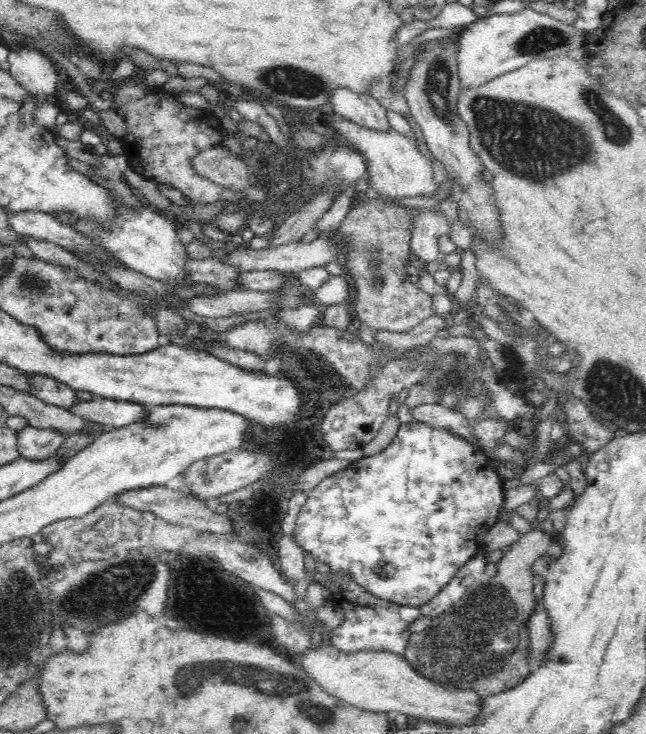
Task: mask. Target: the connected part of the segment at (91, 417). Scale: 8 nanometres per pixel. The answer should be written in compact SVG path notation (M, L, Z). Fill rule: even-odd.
M93 395L92 400L76 402L66 409L85 421L109 428L120 428L147 417L145 406L138 403L116 401Z

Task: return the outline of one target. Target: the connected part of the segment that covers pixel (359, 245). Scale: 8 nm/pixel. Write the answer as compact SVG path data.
M370 195L357 201L330 234L340 246L338 260L354 289L349 307L358 313L362 324L374 330L410 332L418 323L435 315L433 297L406 277L406 268L415 263L411 238L413 222L421 210L390 204Z

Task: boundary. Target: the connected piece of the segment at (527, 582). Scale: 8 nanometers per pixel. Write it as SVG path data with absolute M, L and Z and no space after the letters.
M541 528L521 534L514 544L503 549L503 557L497 562L496 576L486 580L481 587L473 588L451 609L431 620L429 627L419 634L411 634L403 656L422 676L441 685L462 690L476 691L483 699L504 692L520 684L530 674L527 658L529 651L528 618L534 610L532 588L537 579L531 571L532 564L548 552L553 538Z

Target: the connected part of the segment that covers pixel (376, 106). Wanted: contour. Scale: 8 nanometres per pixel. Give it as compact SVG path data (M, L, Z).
M337 87L332 94L333 112L360 124L366 128L388 130L386 109L367 93L351 91L346 87Z

